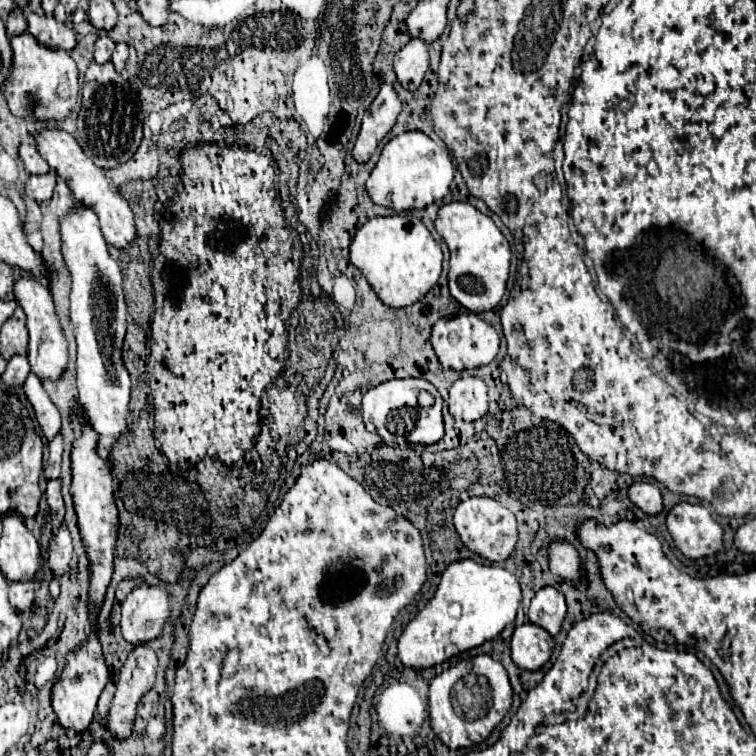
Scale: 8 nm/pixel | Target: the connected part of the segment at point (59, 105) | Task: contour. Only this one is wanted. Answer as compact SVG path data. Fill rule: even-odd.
M28 32L14 36L10 42L14 52L12 72L2 88L10 112L18 118L38 118L38 120L66 118L74 110L80 92L78 70L70 54L66 50L52 50L40 46L36 38Z

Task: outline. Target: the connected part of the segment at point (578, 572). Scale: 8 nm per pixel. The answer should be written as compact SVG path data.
M552 542L548 546L550 552L550 570L566 580L572 580L576 584L586 586L586 582L582 580L582 560L576 554L576 550L570 544L562 544L562 542Z

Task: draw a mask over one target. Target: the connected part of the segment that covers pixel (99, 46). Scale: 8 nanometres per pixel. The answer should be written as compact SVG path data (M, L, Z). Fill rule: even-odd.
M100 36L98 42L96 42L96 48L94 48L94 60L98 64L106 64L114 52L114 42L108 38L108 36Z

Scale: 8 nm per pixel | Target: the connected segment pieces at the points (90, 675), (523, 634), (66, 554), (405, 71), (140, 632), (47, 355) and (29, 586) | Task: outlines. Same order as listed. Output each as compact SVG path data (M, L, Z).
M92 632L76 650L72 650L68 654L66 668L64 668L60 680L52 688L52 708L54 708L62 728L80 734L90 726L94 712L96 712L98 696L104 690L109 679L110 672L102 658L102 648L100 648L98 636L96 636L96 632Z
M526 622L514 630L510 646L512 646L512 660L518 668L540 670L550 660L554 640L544 628Z
M66 524L60 526L58 534L54 534L54 538L50 540L50 548L48 548L48 566L56 576L62 576L68 570L68 564L72 560L72 538L70 538L70 530Z
M412 38L396 56L394 56L394 72L398 76L398 82L414 92L420 82L424 80L424 74L430 68L430 54L428 44L420 38Z
M158 586L134 588L122 602L122 634L132 644L144 644L162 634L170 616L170 594Z
M20 278L14 284L14 294L16 294L18 304L26 312L26 326L30 332L28 360L30 360L32 372L42 380L60 380L60 376L64 376L64 372L68 370L68 340L66 340L64 330L58 322L48 286L42 286L34 278Z
M12 582L10 584L10 602L20 612L28 610L34 602L34 582Z

